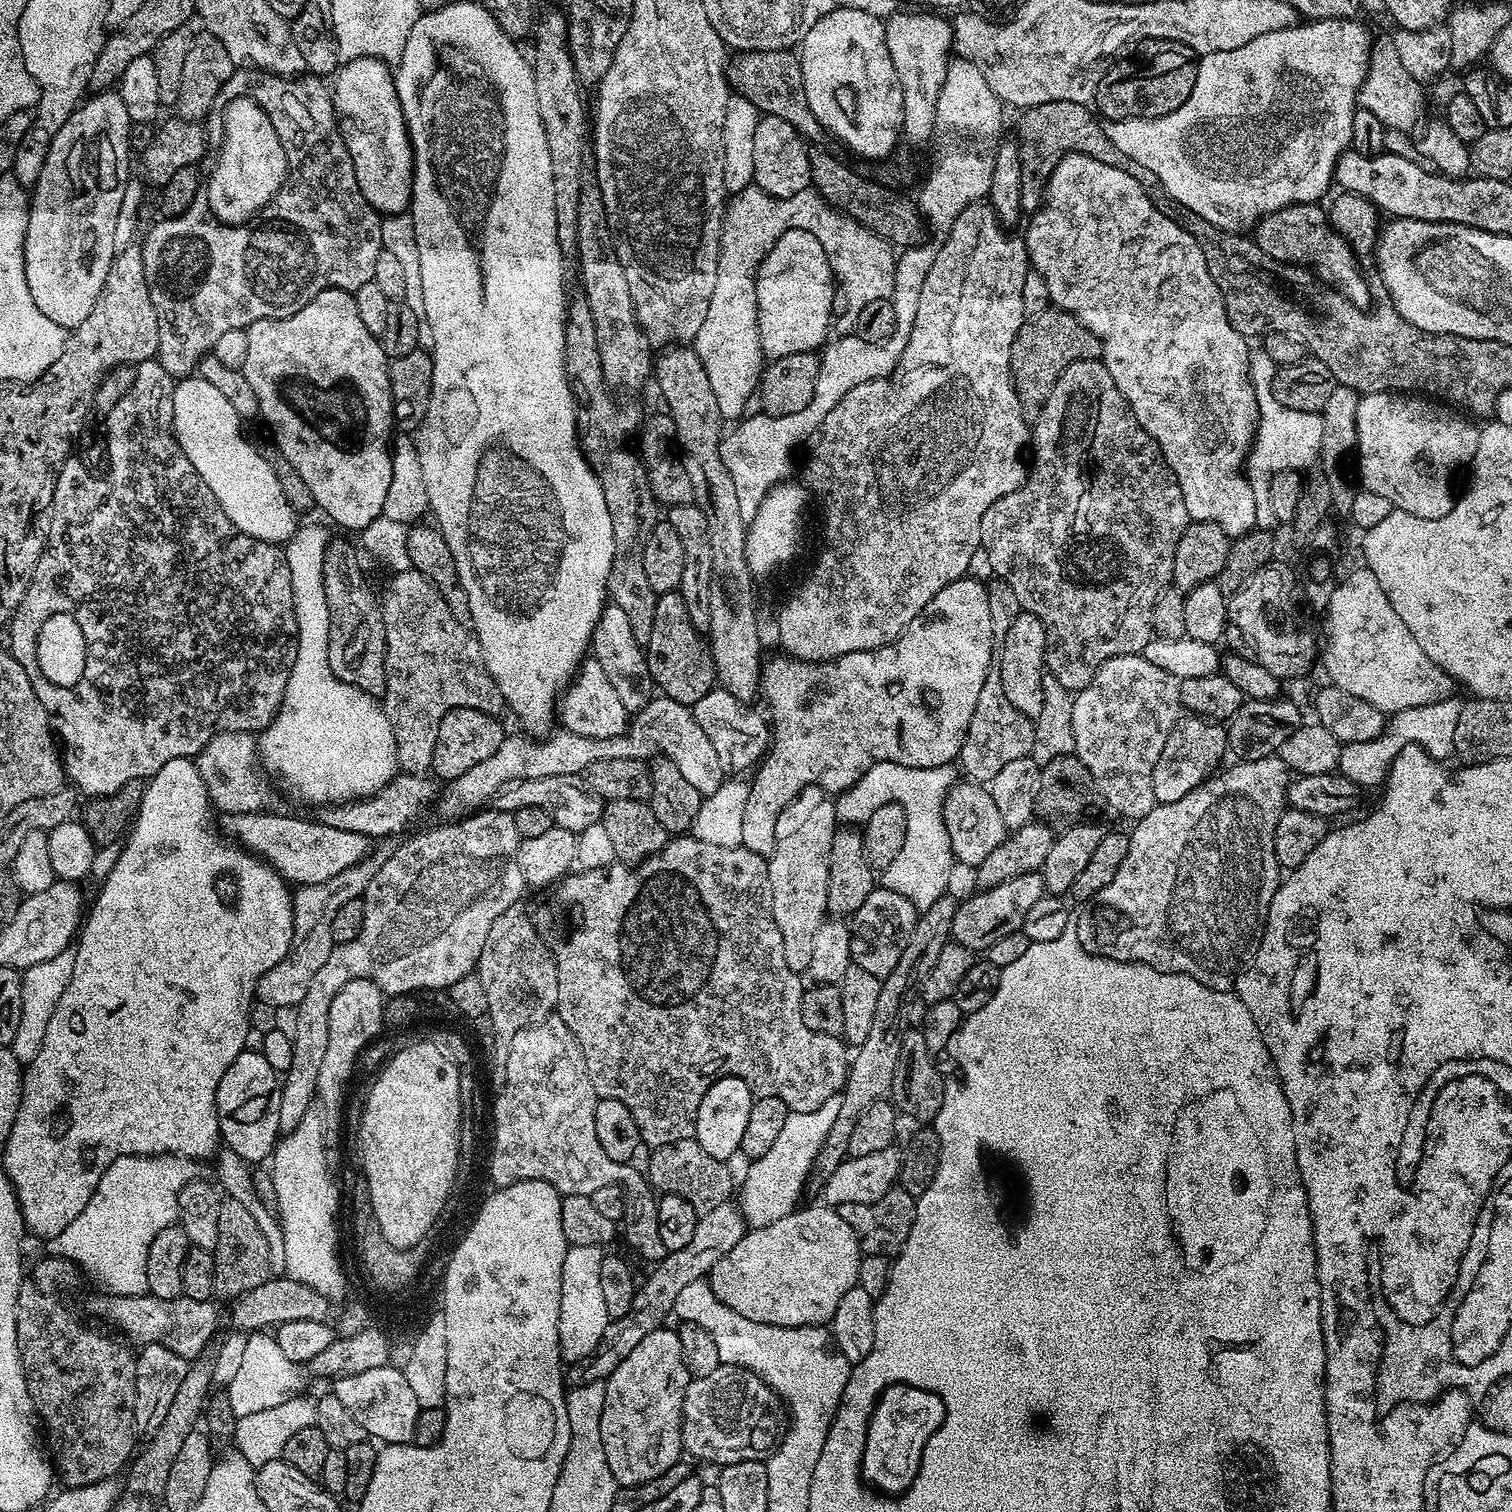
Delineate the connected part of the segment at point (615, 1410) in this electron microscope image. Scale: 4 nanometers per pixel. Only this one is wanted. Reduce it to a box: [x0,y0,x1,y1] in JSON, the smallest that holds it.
[600,1326,690,1488]

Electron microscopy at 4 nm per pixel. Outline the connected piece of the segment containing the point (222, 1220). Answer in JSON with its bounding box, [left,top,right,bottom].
[214,1198,272,1298]

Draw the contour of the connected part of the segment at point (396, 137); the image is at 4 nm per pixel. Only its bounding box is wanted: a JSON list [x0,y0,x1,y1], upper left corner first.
[331,57,412,214]

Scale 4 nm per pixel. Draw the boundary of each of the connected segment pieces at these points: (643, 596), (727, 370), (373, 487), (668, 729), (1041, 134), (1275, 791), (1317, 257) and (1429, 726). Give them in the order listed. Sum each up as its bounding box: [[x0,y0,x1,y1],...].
[[564,294,658,646],[694,187,897,422],[242,288,394,528],[438,694,726,818],[1020,102,1162,214],[1079,755,1290,992],[1254,202,1370,309],[1336,698,1461,789]]

